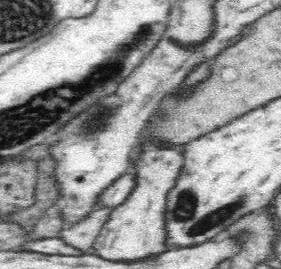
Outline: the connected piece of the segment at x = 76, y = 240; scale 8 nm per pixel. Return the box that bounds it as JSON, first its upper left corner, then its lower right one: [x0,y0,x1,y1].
[59,207,114,253]

